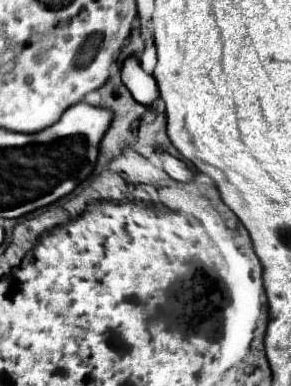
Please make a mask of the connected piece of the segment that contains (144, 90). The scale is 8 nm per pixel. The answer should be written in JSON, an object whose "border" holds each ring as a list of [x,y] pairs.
{"border":[[[128,57],[122,65],[122,83],[128,87],[128,91],[132,93],[132,97],[150,107],[156,103],[158,99],[158,87],[156,87],[156,81],[152,75],[148,75],[142,67],[140,67],[140,61],[138,57]]]}

